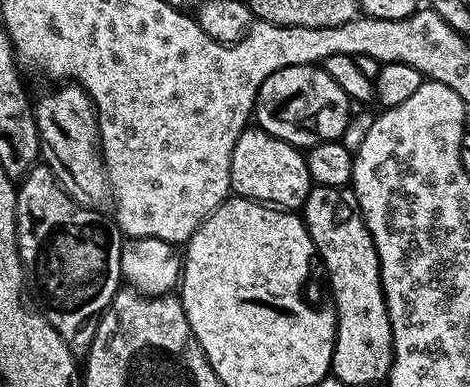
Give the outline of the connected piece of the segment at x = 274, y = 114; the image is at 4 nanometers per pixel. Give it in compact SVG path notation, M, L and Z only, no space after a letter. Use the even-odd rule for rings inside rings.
M290 65L263 80L259 95L255 99L254 116L257 118L258 128L277 135L281 140L296 147L311 147L316 144L315 125L323 129L323 141L333 141L342 138L349 120L347 113L349 95L339 84L327 74L326 68L315 65ZM291 113L295 121L303 125L304 133L299 129L287 129L287 120Z

